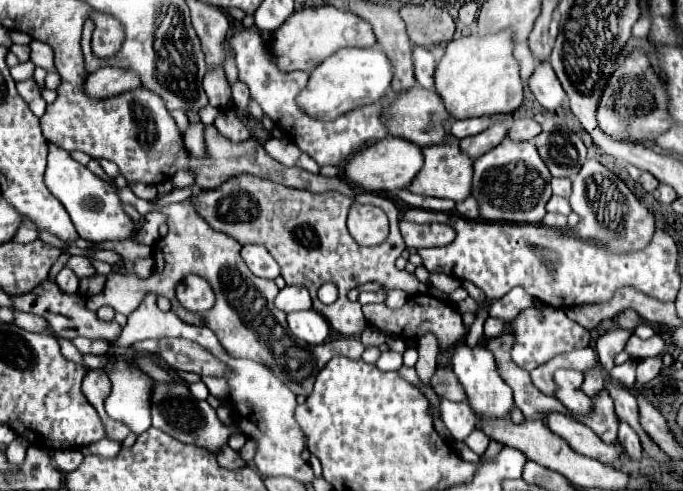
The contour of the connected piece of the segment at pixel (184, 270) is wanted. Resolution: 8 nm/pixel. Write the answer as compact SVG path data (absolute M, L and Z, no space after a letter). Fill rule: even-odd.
M125 187L119 189L119 197L123 203L133 205L141 215L147 211L161 211L169 217L169 235L159 239L153 245L153 259L155 259L155 271L147 279L139 279L135 275L127 273L109 273L107 285L103 293L89 297L87 305L89 309L97 311L103 305L113 307L116 313L130 314L145 297L145 293L157 293L171 299L171 311L177 313L185 323L189 325L205 325L211 327L211 331L221 341L221 347L229 353L229 357L237 359L253 359L257 363L267 365L295 395L305 395L313 391L313 383L317 373L337 355L347 359L361 359L361 353L365 351L363 343L357 337L339 337L333 341L325 341L323 345L309 345L293 333L289 333L287 327L287 315L273 305L275 295L279 293L275 281L259 279L253 273L249 273L247 265L239 257L241 243L235 241L229 235L223 235L209 227L209 223L197 215L193 201L185 199L181 203L171 203L165 207L155 207L149 201L137 199L135 193ZM187 275L199 275L207 279L215 293L215 305L207 311L189 311L179 305L175 297L175 287L179 281L183 281Z

